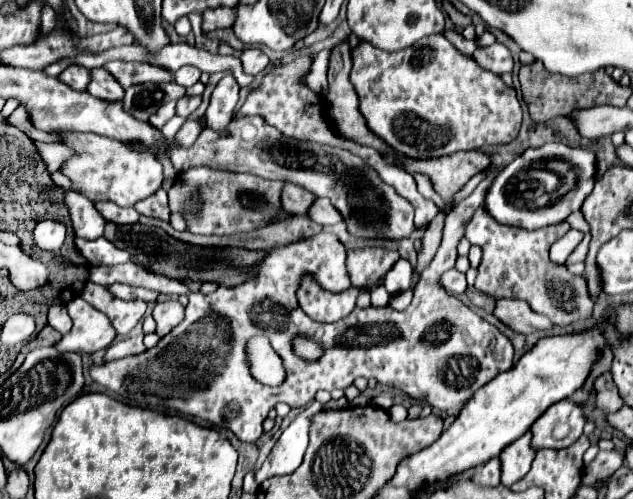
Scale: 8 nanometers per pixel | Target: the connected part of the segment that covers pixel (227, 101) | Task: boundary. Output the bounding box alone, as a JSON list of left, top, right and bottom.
[206,73,240,131]

